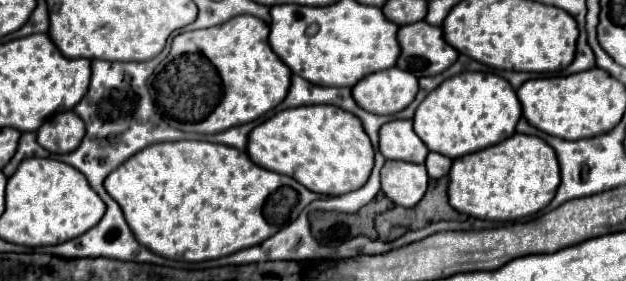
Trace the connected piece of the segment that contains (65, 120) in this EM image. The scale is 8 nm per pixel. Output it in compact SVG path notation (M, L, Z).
M59 112L51 116L37 132L37 142L53 152L67 154L73 152L85 136L85 124L75 112Z

